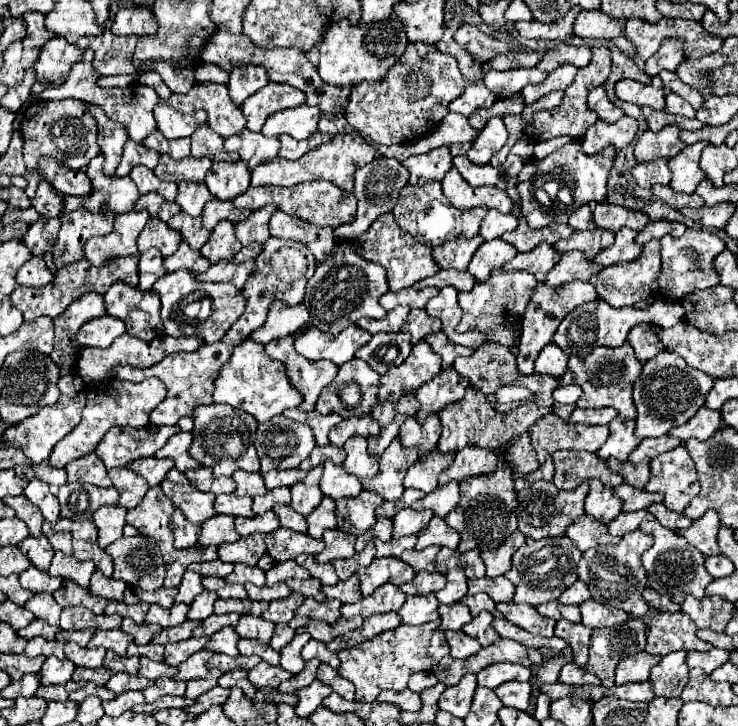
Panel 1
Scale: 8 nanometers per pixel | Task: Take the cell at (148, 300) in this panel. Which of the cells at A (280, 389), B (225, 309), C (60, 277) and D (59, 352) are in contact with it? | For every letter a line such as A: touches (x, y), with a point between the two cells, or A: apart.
A: apart
B: touches (160, 309)
C: touches (117, 282)
D: touches (104, 305)

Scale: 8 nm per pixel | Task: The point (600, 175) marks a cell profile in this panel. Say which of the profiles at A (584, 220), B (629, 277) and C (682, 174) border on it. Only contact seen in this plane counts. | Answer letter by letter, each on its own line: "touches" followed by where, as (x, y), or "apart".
A: touches (574, 211)
B: apart
C: apart

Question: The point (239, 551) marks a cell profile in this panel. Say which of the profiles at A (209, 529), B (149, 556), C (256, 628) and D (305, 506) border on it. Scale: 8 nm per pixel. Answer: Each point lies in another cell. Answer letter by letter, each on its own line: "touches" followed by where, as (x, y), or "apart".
A: touches (228, 542)
B: apart
C: apart
D: apart

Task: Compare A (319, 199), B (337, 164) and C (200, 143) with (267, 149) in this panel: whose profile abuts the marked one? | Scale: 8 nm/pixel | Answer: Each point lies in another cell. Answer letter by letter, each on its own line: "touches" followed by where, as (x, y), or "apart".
A: apart
B: touches (263, 162)
C: touches (230, 152)

